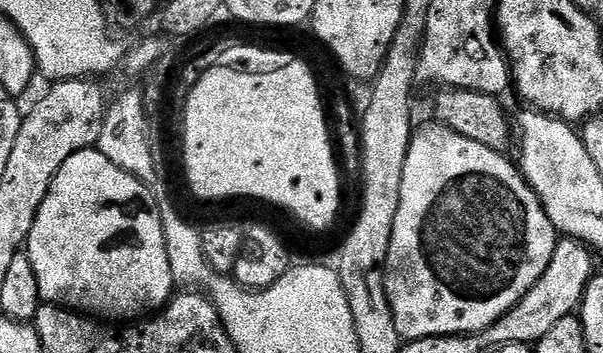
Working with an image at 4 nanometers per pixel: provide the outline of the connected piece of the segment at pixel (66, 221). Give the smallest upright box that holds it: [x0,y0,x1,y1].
[26,149,174,321]

